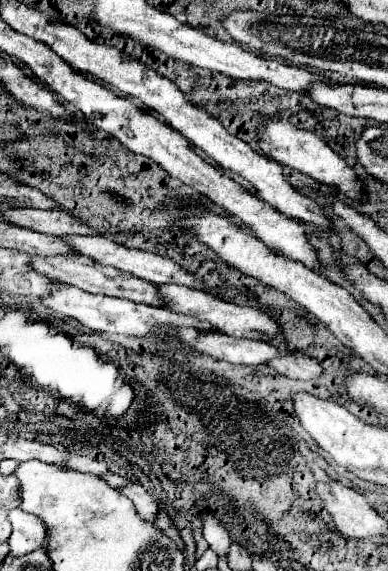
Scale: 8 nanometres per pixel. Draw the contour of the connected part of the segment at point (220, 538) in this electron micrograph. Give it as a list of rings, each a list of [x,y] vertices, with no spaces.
[[[199,511],[199,519],[203,523],[201,531],[203,531],[203,537],[209,543],[209,547],[217,555],[221,555],[221,553],[227,555],[227,549],[229,549],[231,539],[229,539],[229,533],[227,533],[225,525],[213,515],[213,511]]]

